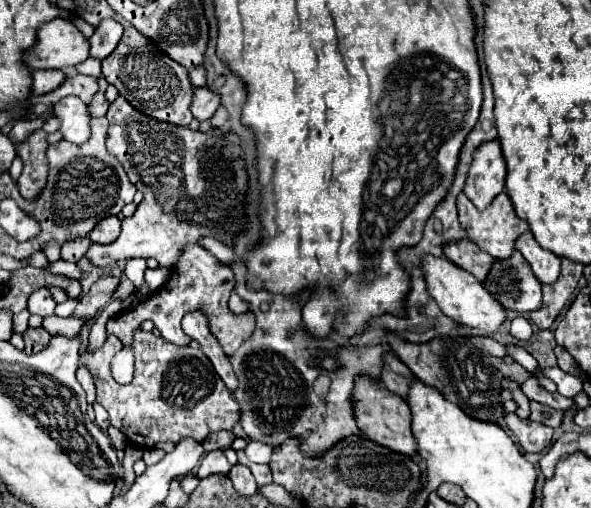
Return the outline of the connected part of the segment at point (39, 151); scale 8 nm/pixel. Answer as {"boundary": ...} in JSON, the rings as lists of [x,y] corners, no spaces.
{"boundary":[[[43,130],[33,132],[23,144],[17,146],[17,154],[23,160],[23,172],[19,176],[19,192],[25,200],[37,200],[47,184],[49,164],[45,158],[47,134]]]}

